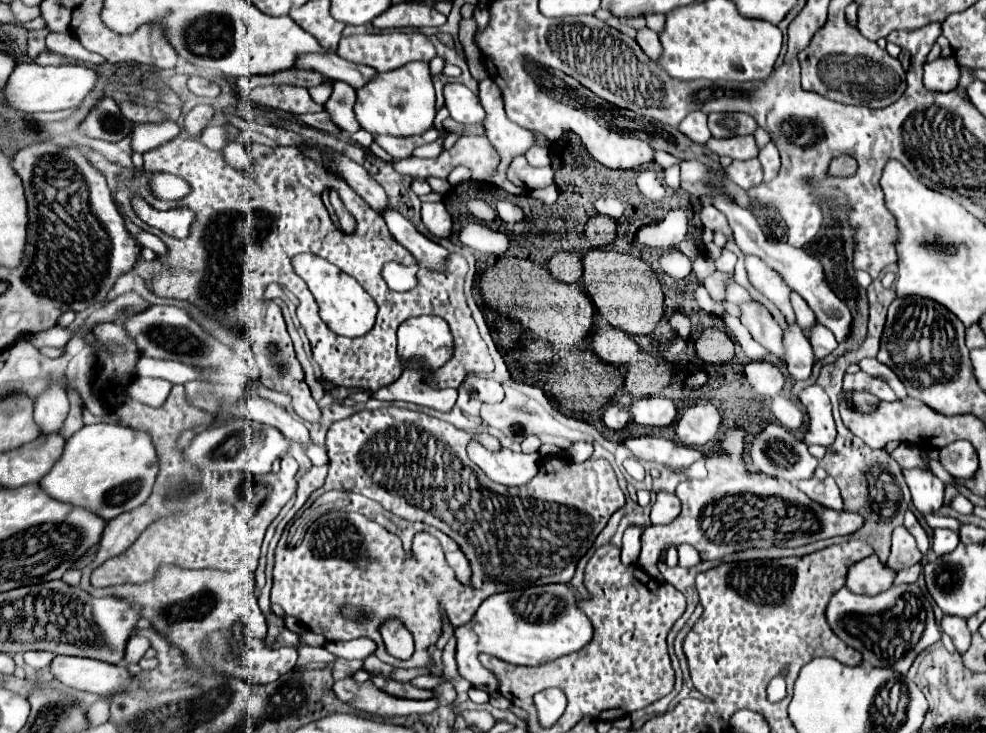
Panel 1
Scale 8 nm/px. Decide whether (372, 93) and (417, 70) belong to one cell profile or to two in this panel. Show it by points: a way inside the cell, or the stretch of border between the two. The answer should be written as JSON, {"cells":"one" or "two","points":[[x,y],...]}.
{"cells":"one","points":[[385,89],[414,84]]}

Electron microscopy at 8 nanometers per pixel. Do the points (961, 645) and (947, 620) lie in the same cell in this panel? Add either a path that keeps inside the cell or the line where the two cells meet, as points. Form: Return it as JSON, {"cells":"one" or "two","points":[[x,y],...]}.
{"cells":"one","points":[[960,631]]}

